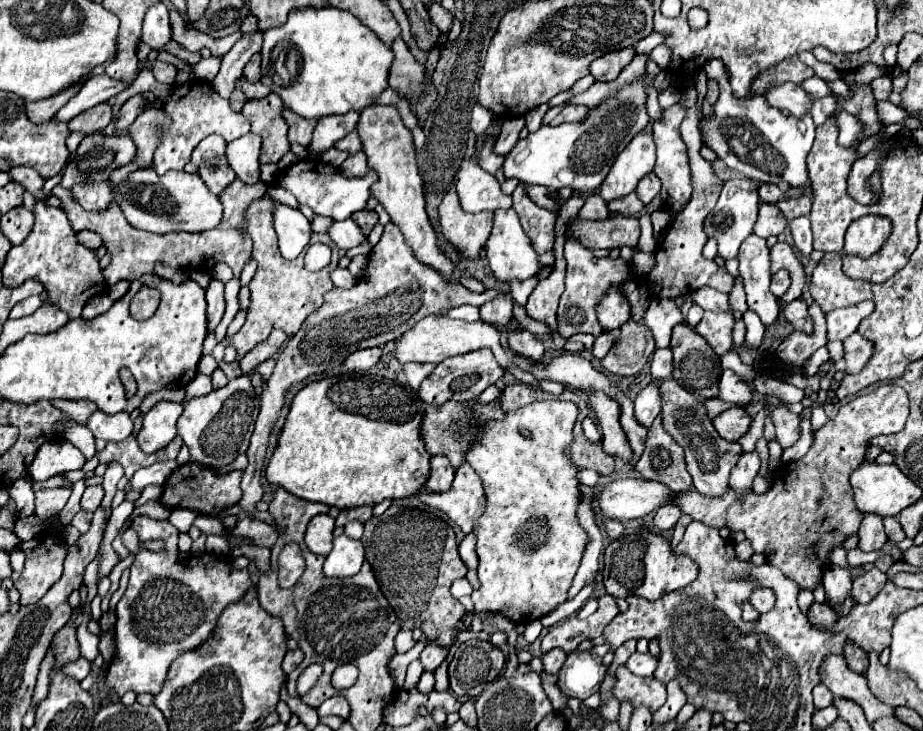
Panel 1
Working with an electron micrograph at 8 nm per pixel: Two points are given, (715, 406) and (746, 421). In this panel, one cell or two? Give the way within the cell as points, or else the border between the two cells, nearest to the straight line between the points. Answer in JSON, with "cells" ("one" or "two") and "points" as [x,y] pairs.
{"cells":"two","points":[[713,422],[718,415],[721,415],[724,411],[727,411],[728,409],[731,409],[735,406]]}

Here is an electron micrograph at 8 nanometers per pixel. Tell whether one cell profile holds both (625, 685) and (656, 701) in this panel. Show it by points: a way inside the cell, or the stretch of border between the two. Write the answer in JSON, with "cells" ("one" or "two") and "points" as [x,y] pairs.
{"cells":"one","points":[[634,691],[646,695]]}

